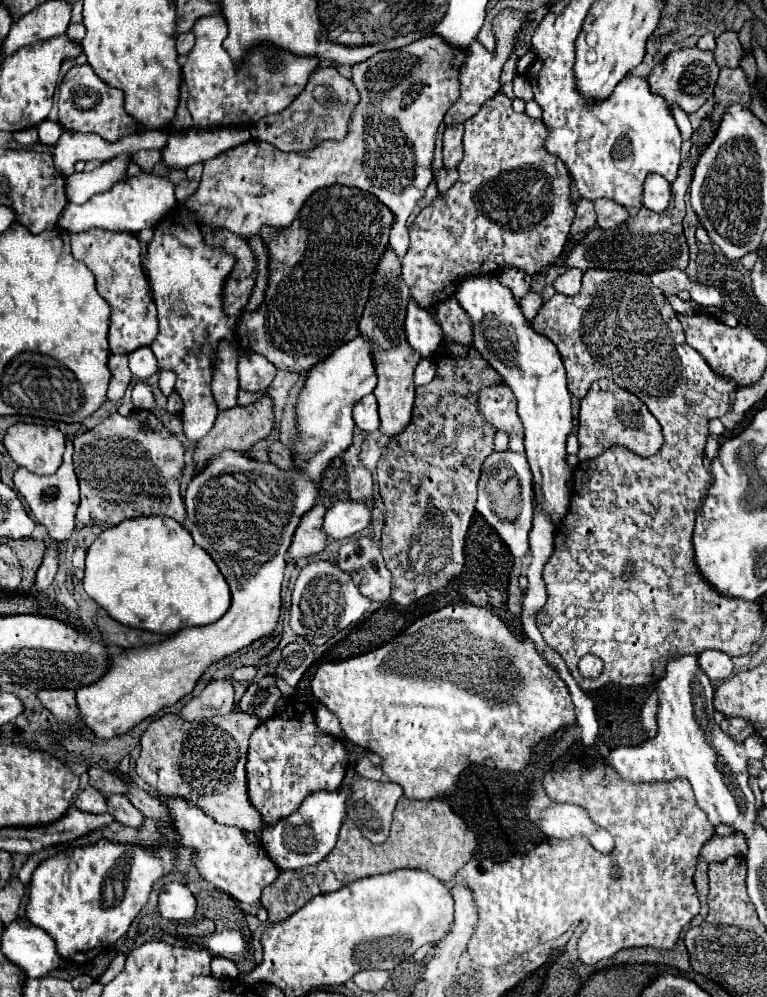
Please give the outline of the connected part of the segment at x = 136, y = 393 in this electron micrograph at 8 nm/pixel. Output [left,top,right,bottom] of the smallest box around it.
[132,381,154,409]

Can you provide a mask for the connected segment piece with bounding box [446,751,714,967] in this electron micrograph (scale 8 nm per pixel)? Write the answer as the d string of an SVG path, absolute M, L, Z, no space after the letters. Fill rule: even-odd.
M568 751L560 755L554 762L554 770L544 775L544 791L556 803L582 805L596 825L610 831L616 847L612 853L600 853L592 849L584 837L574 837L568 841L550 841L552 847L548 847L548 843L540 843L534 851L514 855L502 863L494 863L490 859L468 861L456 873L456 877L446 883L448 887L454 887L458 881L464 881L474 891L480 921L468 943L468 955L478 965L506 965L536 945L560 939L567 931L573 931L574 934L582 921L586 921L588 926L578 941L577 951L584 964L596 965L598 961L608 959L628 947L654 947L660 951L670 951L676 945L680 931L700 911L692 875L704 841L714 835L714 825L708 821L704 811L696 807L690 783L686 779L638 785L626 783L606 762L600 760L589 766L578 758ZM614 869L620 869L620 879L614 879Z

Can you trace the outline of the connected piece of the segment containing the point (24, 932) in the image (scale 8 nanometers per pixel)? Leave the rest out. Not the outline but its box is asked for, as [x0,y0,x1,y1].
[2,917,64,977]

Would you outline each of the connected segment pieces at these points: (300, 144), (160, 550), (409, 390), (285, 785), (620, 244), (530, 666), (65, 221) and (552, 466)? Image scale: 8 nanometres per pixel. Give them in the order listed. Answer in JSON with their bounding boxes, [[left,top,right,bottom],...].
[[252,67,360,151],[84,517,230,635],[360,247,422,437],[246,701,348,825],[564,143,706,273],[312,605,576,799],[58,173,178,233],[456,275,572,523]]

